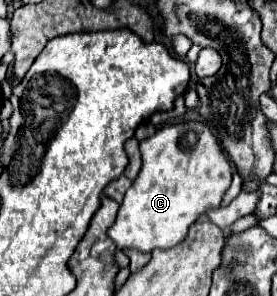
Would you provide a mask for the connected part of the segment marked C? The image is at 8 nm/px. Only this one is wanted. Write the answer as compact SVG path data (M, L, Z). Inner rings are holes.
M177 123L159 129L153 137L139 143L143 155L143 167L127 189L125 199L119 207L115 223L107 229L107 237L117 249L137 249L149 253L153 249L169 249L181 243L187 235L189 225L205 213L209 207L219 207L223 193L231 185L231 163L227 161L217 137L203 123Z

